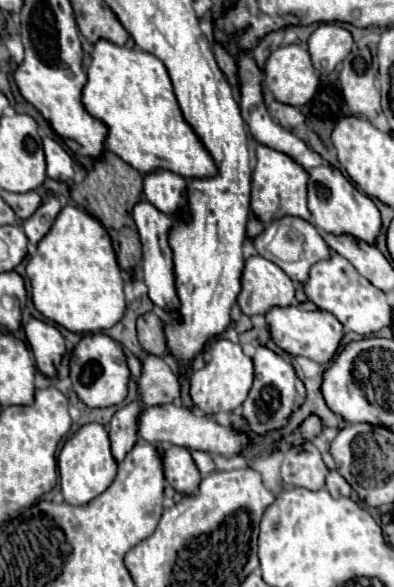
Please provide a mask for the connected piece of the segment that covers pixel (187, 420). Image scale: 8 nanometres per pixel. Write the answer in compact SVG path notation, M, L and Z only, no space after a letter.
M175 403L143 407L141 413L139 413L139 419L137 419L137 433L139 433L139 437L143 437L149 443L179 445L179 447L187 447L187 449L201 449L201 451L209 451L209 453L221 453L221 455L227 455L227 457L237 455L249 443L249 439L245 435L237 433L235 429L217 425L215 421L205 417L201 411L185 409L185 407L175 405Z

